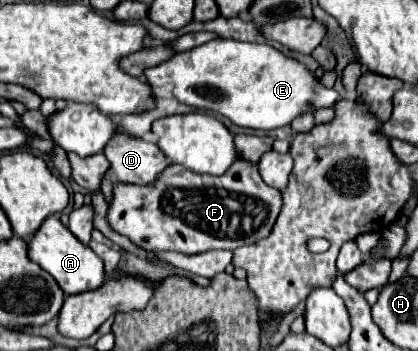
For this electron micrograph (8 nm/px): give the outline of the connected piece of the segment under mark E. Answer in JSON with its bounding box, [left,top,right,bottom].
[145,38,339,130]

